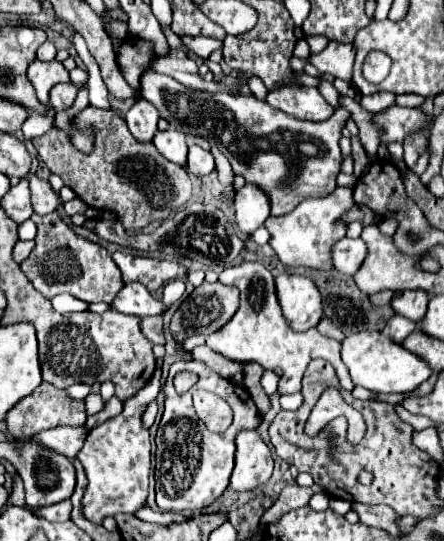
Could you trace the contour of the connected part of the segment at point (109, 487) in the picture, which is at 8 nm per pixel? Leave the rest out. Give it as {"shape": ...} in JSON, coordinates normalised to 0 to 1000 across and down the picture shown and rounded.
{"shape":[[[349,682],[331,712],[304,734],[282,741],[273,767],[241,774],[236,782],[200,797],[191,823],[173,841],[200,889],[182,922],[187,952],[214,970],[227,970],[241,952],[309,948],[318,937],[327,937],[340,863],[340,819],[338,799],[318,786],[318,767],[331,745],[354,734],[358,719],[363,682]]]}

